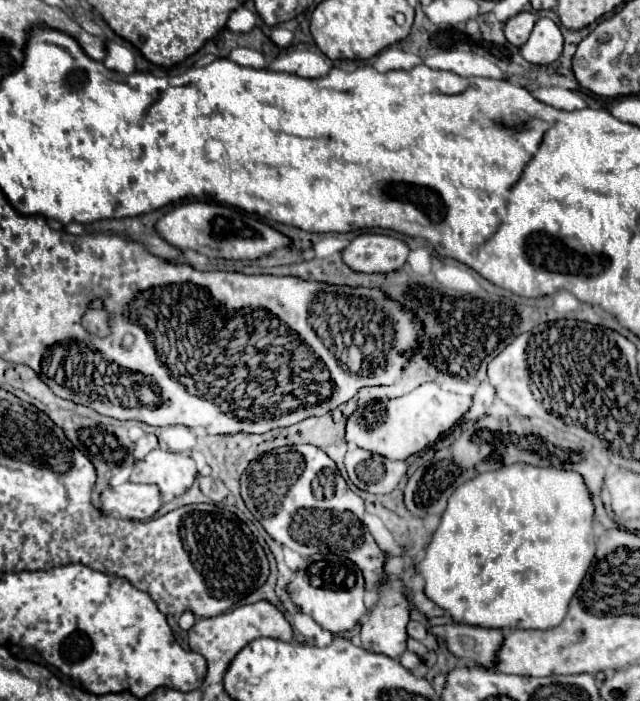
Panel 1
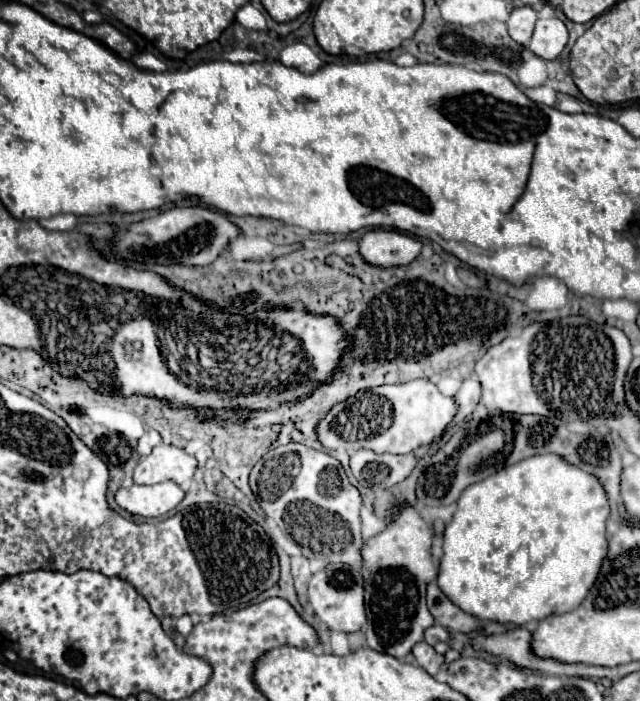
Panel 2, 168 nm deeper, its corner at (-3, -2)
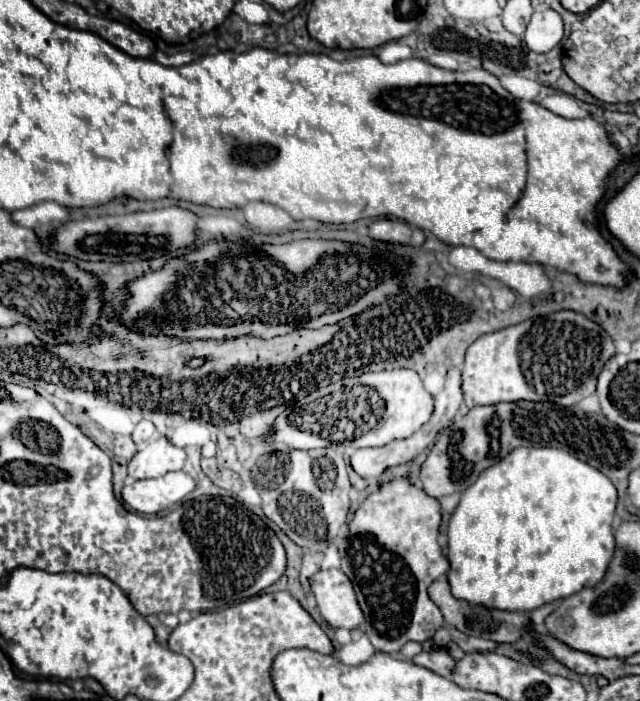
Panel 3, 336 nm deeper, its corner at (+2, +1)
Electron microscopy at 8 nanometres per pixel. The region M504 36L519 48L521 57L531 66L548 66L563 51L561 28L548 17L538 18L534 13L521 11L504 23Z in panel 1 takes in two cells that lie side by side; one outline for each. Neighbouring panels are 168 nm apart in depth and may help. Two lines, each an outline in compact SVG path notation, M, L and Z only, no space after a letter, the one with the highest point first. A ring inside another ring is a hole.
M521 11L504 23L504 36L517 48L523 47L529 39L532 29L537 21L537 16L529 11Z
M542 17L537 18L529 39L519 51L531 66L548 66L560 58L563 44L564 38L559 25L548 17Z

